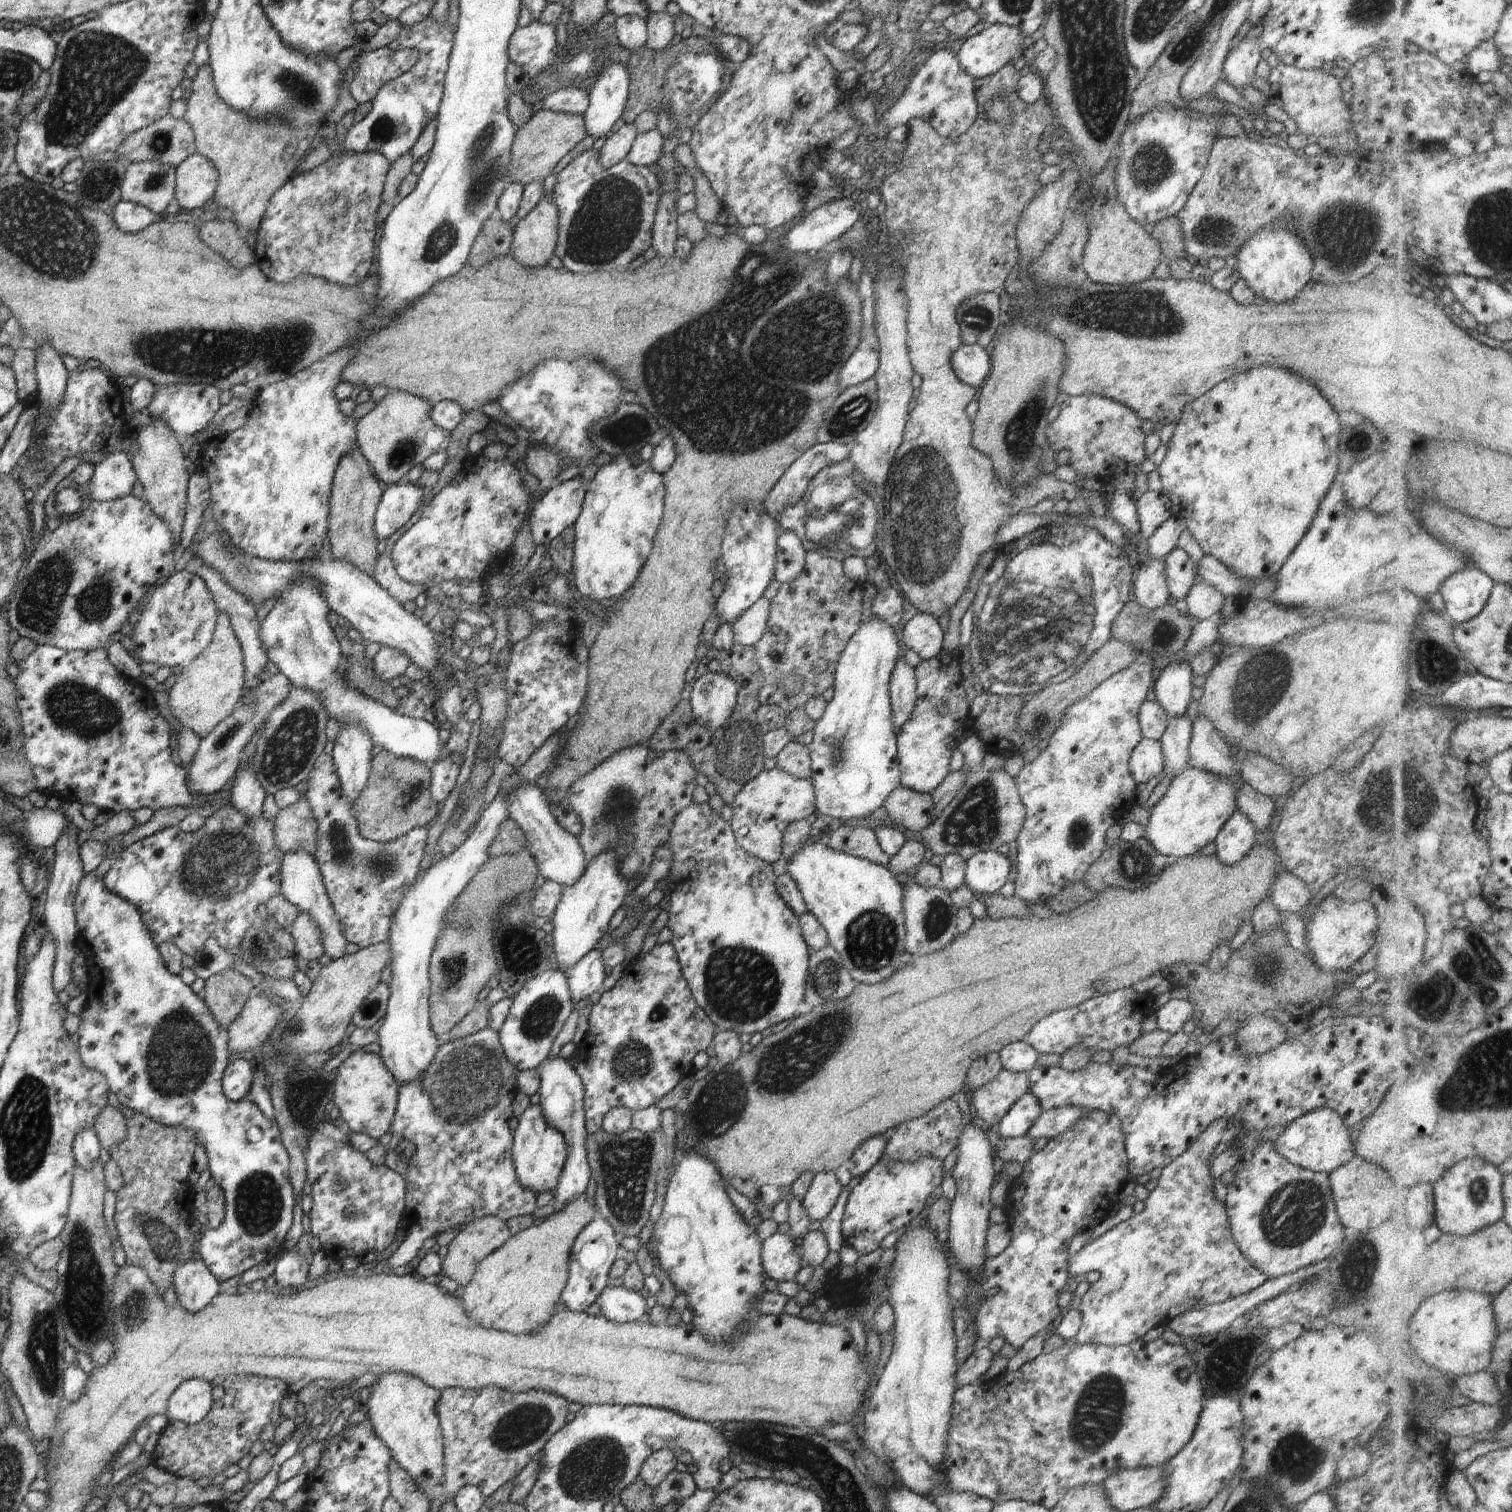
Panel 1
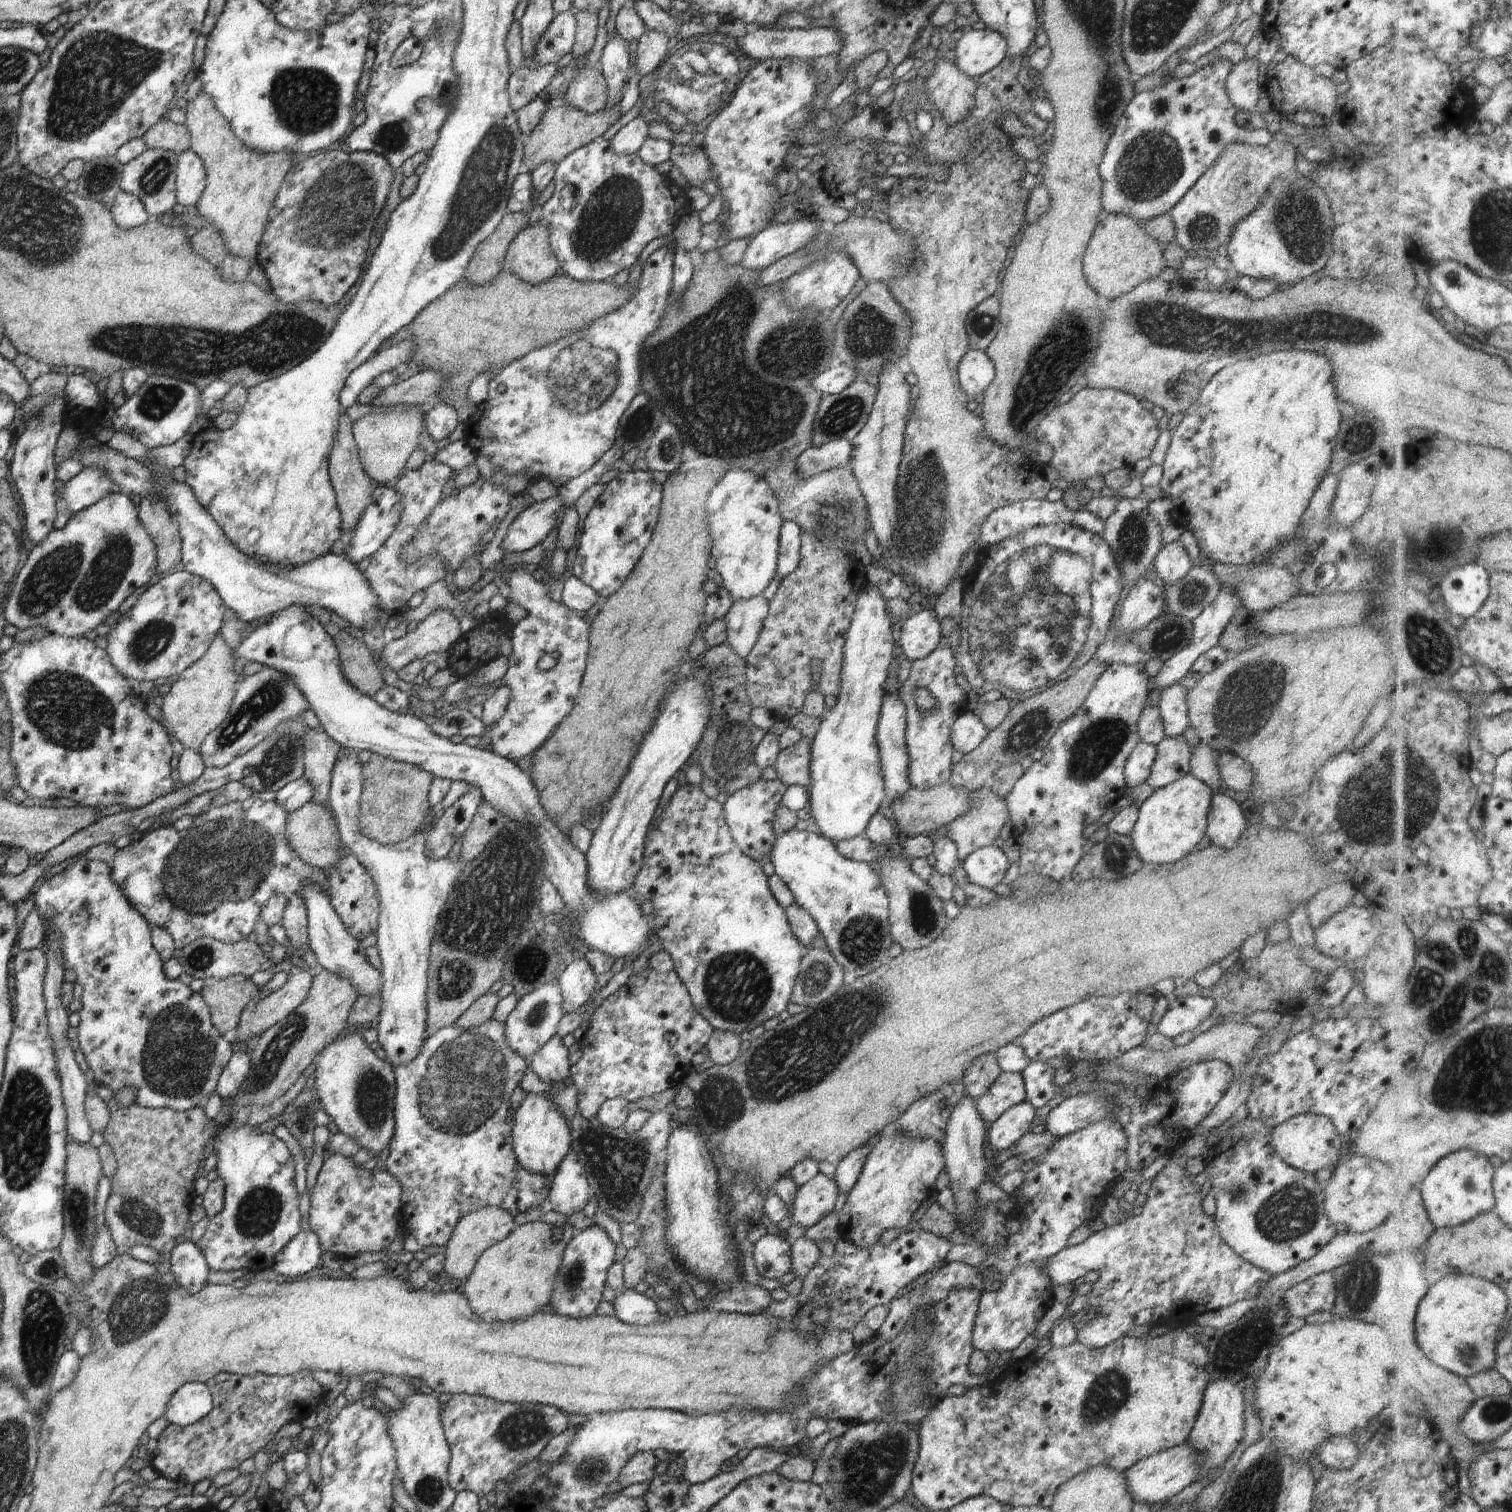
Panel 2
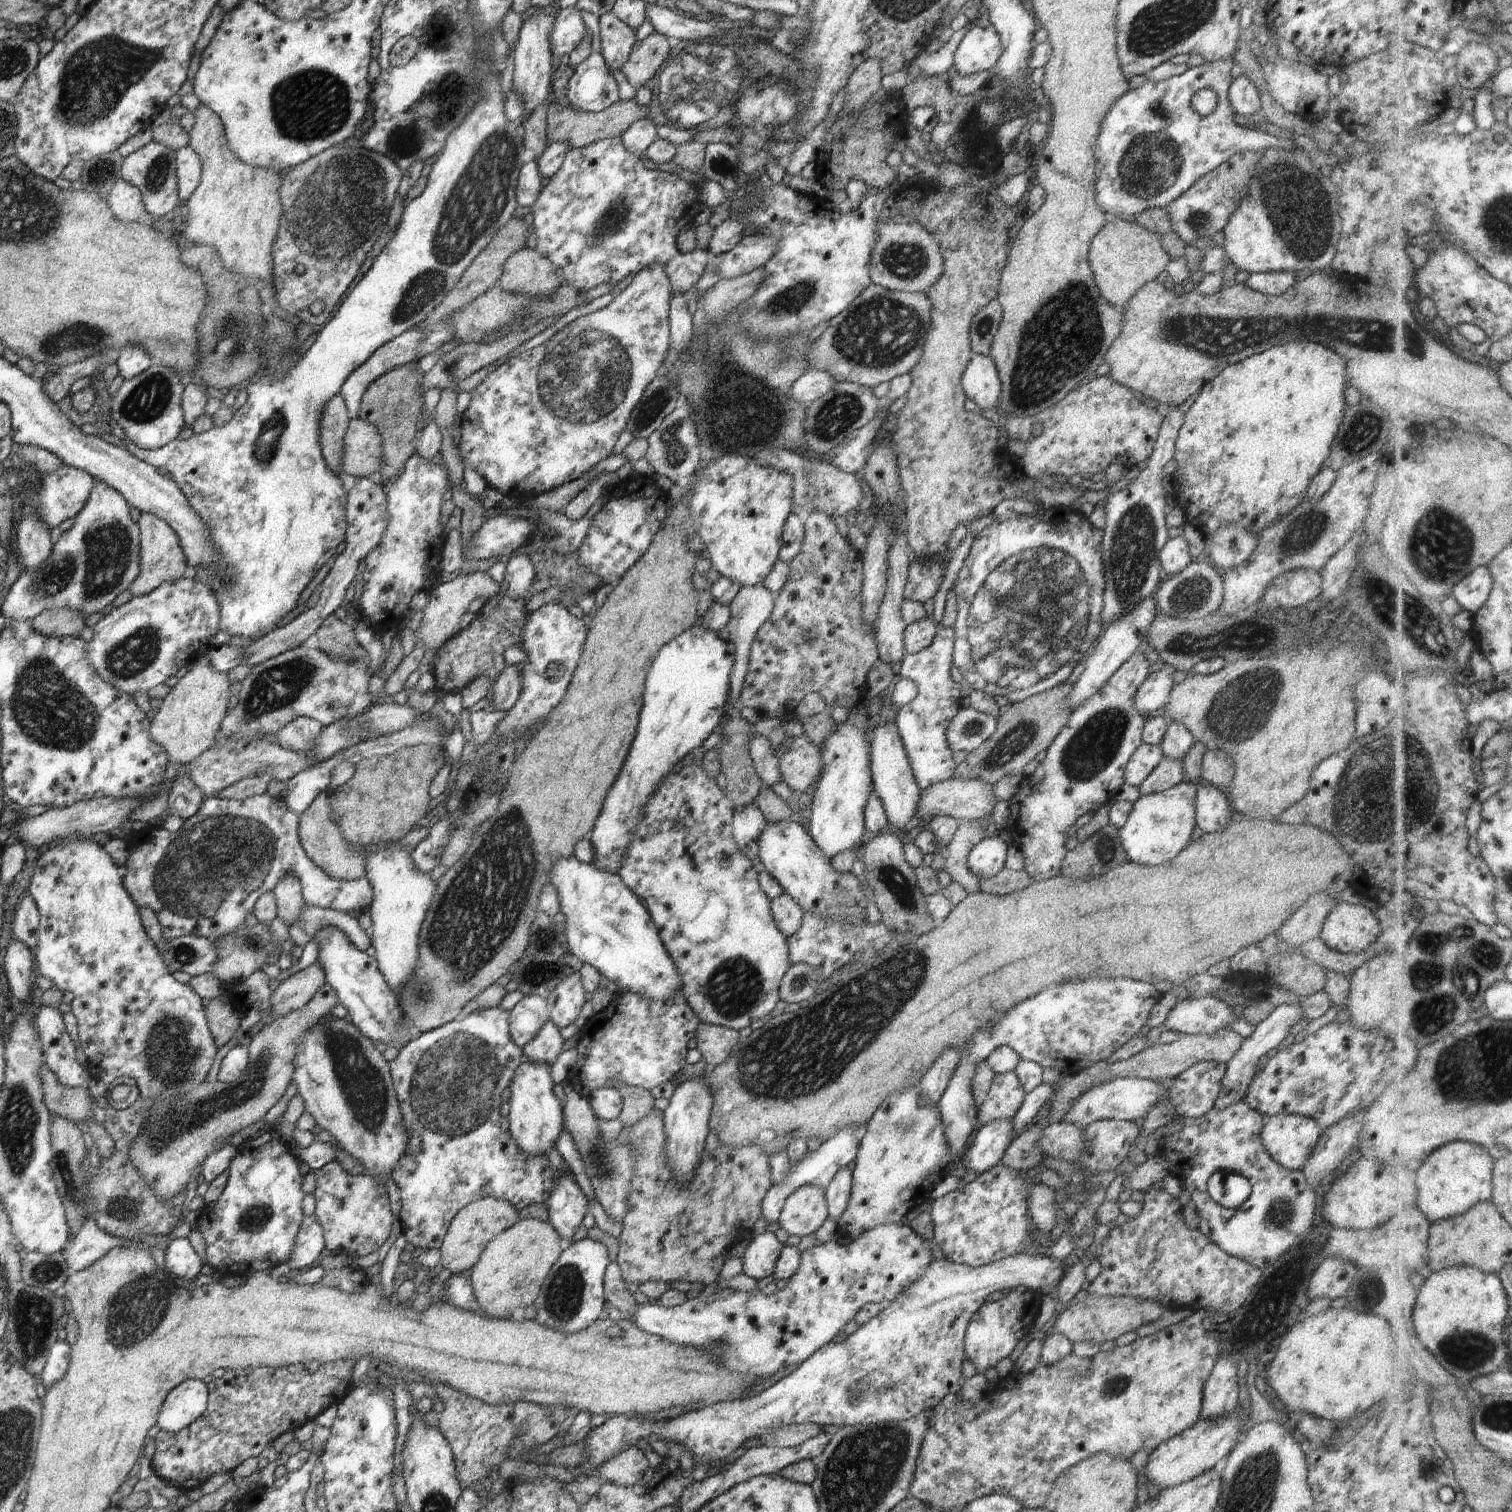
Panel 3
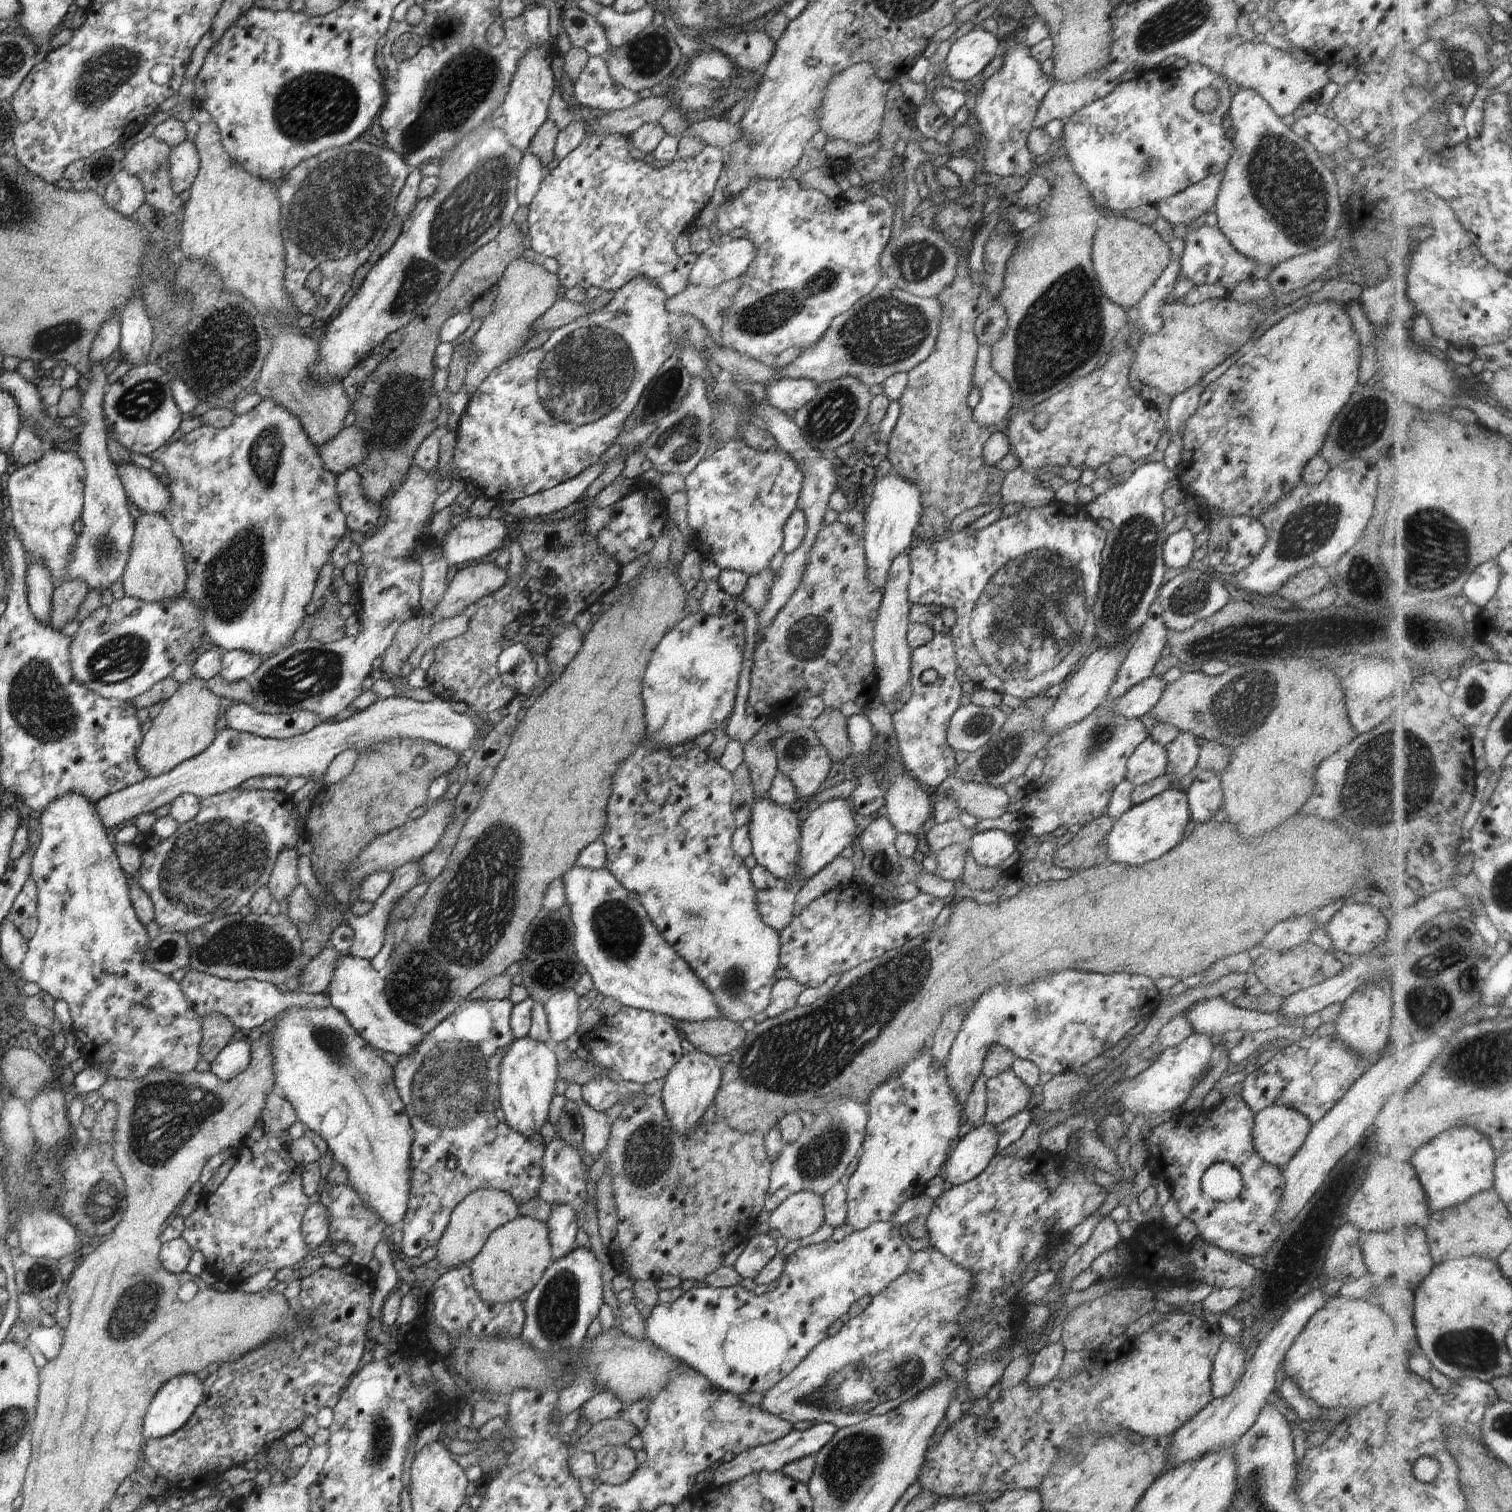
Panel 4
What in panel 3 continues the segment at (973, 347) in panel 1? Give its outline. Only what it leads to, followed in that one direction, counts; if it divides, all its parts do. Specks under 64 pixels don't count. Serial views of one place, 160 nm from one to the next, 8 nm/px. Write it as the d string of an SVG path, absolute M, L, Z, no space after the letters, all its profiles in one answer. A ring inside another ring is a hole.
M973 353L961 376L968 399L974 400L980 412L997 405L1001 391L998 369L990 355Z

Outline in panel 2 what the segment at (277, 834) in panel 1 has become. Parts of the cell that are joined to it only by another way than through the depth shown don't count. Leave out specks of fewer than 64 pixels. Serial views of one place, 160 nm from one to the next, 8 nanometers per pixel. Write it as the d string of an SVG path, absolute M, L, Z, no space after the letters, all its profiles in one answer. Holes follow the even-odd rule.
M308 801L299 809L287 813L285 837L306 864L320 869L338 862L339 852L344 848L337 832L337 822L328 803L319 805Z

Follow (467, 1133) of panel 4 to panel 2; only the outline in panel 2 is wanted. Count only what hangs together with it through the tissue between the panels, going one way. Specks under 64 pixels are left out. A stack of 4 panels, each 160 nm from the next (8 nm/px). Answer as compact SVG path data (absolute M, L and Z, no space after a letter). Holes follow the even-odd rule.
M487 1020L479 1027L463 1029L459 1026L450 1025L438 1030L435 1035L424 1041L420 1054L405 1065L393 1068L395 1072L395 1129L394 1136L389 1144L390 1154L385 1161L384 1169L398 1179L402 1187L401 1201L402 1206L399 1213L402 1228L404 1229L403 1250L420 1252L428 1246L445 1245L451 1237L452 1231L456 1228L458 1221L468 1213L473 1213L484 1207L497 1207L508 1211L513 1217L517 1214L526 1212L529 1208L538 1207L542 1204L549 1193L551 1187L546 1175L532 1174L520 1166L515 1152L513 1151L512 1136L512 1107L509 1104L509 1097L514 1092L514 1088L519 1086L521 1078L528 1069L528 1060L520 1057L512 1050L505 1040L505 1024L494 1020Z

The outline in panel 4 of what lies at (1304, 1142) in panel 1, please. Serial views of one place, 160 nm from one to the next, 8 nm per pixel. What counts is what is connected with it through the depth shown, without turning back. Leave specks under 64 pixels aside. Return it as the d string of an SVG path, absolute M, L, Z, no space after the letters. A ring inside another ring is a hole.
M1272 1105L1254 1115L1252 1129L1253 1145L1256 1152L1266 1161L1276 1166L1288 1164L1288 1161L1300 1150L1312 1123L1296 1109Z

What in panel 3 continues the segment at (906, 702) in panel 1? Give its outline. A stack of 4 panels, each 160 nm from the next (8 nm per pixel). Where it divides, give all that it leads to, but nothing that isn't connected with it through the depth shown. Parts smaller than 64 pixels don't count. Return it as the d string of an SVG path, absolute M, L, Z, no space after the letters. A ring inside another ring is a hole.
M886 721L871 733L870 768L873 790L882 801L887 819L900 830L915 815L920 788L916 784L908 755L895 722Z

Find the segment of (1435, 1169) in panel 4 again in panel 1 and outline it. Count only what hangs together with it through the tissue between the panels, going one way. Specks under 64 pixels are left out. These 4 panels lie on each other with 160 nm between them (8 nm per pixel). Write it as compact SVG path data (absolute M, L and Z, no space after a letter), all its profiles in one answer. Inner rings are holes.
M1466 1159L1455 1164L1436 1184L1438 1224L1444 1232L1469 1237L1498 1224L1506 1216L1505 1174L1500 1166L1484 1159Z

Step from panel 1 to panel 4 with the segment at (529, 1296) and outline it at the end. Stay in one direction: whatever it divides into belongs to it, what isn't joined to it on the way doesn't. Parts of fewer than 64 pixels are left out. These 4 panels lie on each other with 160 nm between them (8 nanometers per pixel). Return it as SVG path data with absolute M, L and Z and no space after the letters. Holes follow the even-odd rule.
M528 1215L498 1227L488 1237L482 1250L468 1263L478 1296L487 1303L498 1304L518 1299L530 1292L553 1261L547 1223Z

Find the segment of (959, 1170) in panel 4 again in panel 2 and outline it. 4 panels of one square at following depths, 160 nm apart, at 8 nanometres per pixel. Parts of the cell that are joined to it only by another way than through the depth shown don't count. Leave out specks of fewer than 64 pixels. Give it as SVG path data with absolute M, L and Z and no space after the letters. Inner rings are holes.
M1027 1100L1012 1106L990 1126L988 1144L998 1152L1010 1148L1028 1132L1034 1116L1035 1108Z

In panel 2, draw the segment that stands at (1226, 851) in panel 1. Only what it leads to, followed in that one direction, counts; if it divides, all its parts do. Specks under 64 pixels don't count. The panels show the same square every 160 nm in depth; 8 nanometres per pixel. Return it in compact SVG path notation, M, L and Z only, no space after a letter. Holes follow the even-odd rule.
M1224 790L1214 791L1207 818L1207 835L1212 844L1223 849L1234 848L1247 829L1246 816L1246 806L1239 805Z

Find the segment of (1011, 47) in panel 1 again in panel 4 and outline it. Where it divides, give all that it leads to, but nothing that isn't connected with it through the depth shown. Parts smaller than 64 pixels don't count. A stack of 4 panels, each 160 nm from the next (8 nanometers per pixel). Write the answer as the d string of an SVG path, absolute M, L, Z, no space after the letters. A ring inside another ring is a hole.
M974 28L958 38L945 59L945 70L954 80L972 80L996 57L998 39L994 33Z

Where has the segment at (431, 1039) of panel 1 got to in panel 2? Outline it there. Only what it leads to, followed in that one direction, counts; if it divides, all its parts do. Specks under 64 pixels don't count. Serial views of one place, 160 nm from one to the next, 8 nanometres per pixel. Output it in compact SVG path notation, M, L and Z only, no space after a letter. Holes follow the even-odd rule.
M341 747L337 756L331 778L331 789L328 793L329 806L337 822L340 841L357 856L362 866L372 875L377 886L379 917L378 928L375 932L377 936L375 945L382 965L381 1011L377 1028L377 1042L386 1052L385 1060L394 1068L414 1060L420 1054L422 1045L428 1038L426 1032L427 988L431 944L440 913L453 891L454 883L461 873L461 866L464 862L461 862L460 859L452 860L448 856L428 860L423 853L427 842L426 829L420 829L419 832L409 836L408 840L395 845L381 845L375 840L366 838L360 832L359 826L360 801L364 782L363 764L358 761L356 750Z

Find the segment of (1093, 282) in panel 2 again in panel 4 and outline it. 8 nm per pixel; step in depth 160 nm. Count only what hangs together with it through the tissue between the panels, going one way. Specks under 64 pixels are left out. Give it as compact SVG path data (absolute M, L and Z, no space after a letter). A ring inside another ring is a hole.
M1106 213L1093 238L1092 260L1103 293L1114 304L1130 309L1160 278L1170 262L1169 246L1155 228L1124 215Z

